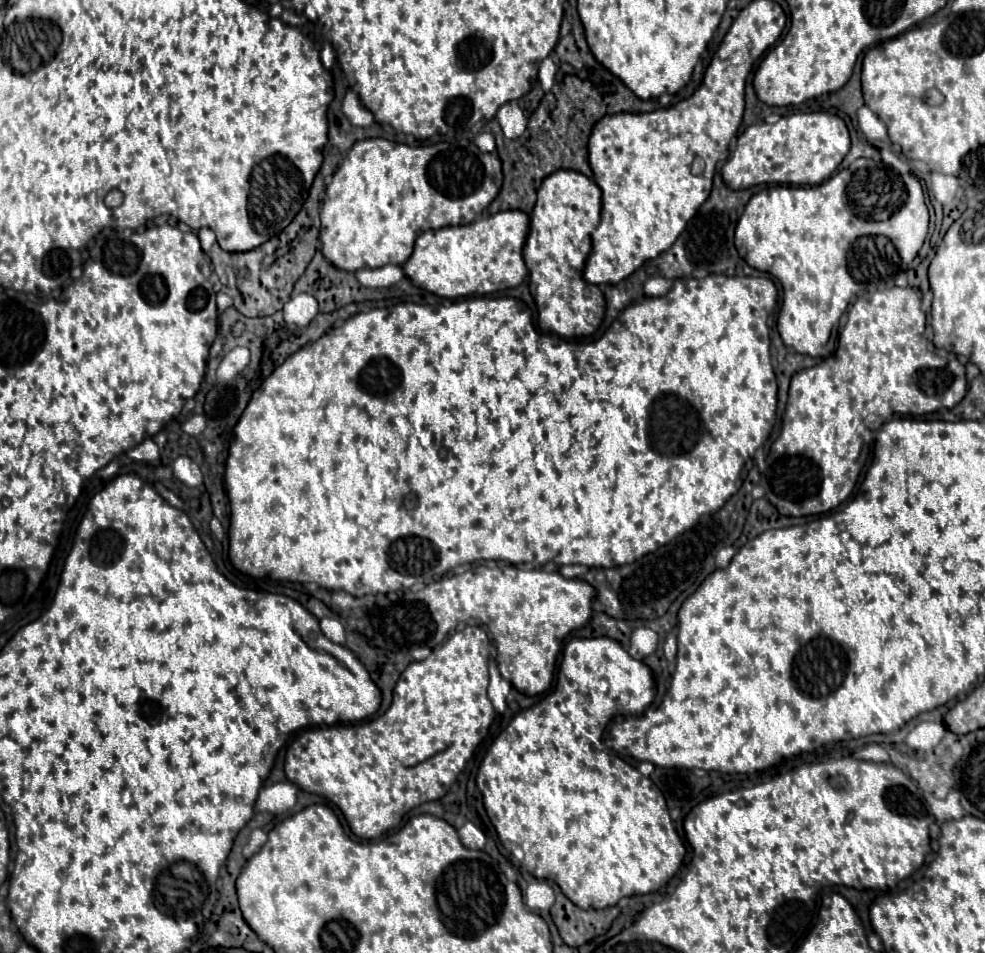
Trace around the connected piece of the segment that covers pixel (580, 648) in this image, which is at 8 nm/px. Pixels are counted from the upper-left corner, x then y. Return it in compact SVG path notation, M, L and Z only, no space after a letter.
M597 637L597 639L571 639L565 649L563 649L563 661L559 665L559 673L557 673L557 685L555 691L549 693L541 703L533 705L531 709L519 713L509 725L507 729L503 729L499 733L499 737L493 741L493 745L489 747L479 773L477 773L477 787L483 793L483 803L485 803L485 811L499 835L499 841L503 843L503 847L510 854L510 859L514 860L514 866L524 867L531 875L535 875L537 879L551 879L555 881L561 891L565 893L565 897L569 897L577 907L581 909L605 909L605 907L613 907L619 903L621 897L633 897L633 895L647 895L647 893L655 893L657 889L665 887L667 881L679 871L681 861L687 853L681 837L677 835L673 821L669 817L667 811L667 803L663 793L659 791L659 787L649 779L643 777L637 768L621 761L611 749L607 749L603 745L603 733L607 731L607 727L611 725L613 717L617 713L621 715L639 715L643 713L653 697L655 697L655 683L653 683L653 675L651 669L633 659L617 641L609 639L609 637Z

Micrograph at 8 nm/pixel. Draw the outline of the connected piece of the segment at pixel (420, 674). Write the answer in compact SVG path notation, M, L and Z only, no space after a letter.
M461 627L455 635L449 637L449 641L437 649L433 649L433 653L423 659L423 661L417 661L417 663L411 663L399 677L397 685L395 685L395 691L393 691L393 703L391 707L379 715L377 719L369 719L369 721L363 721L363 723L357 723L357 725L331 725L331 727L311 727L311 729L305 729L301 731L295 741L289 745L287 749L287 755L285 755L285 775L291 783L299 785L301 789L309 791L309 793L315 793L315 795L323 795L327 797L331 803L335 803L341 813L345 815L351 831L361 837L361 839L379 839L381 835L385 835L387 831L395 829L403 818L411 809L419 807L421 803L427 803L427 801L435 801L435 799L441 799L449 789L451 785L455 783L457 775L463 771L463 767L467 765L467 761L471 759L475 747L487 737L489 733L489 727L495 719L495 709L493 709L493 703L487 695L487 687L489 687L489 637L487 633L481 629L481 627Z

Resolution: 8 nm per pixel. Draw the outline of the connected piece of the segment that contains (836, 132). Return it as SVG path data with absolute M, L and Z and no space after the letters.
M797 113L777 123L751 125L739 135L737 151L723 167L723 181L731 189L749 189L763 183L779 185L821 185L839 167L851 149L847 125L831 113Z

